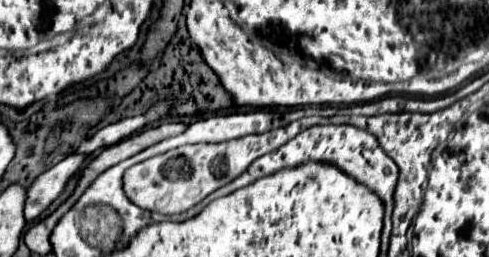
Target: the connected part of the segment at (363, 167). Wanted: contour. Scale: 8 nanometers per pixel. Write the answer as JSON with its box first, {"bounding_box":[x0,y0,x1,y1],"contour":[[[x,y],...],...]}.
{"bounding_box":[202,125,398,231],"contour":[[[316,125],[316,127],[304,129],[294,139],[290,139],[288,143],[278,147],[274,153],[268,153],[268,155],[256,159],[250,165],[250,169],[246,169],[242,173],[242,177],[236,177],[232,183],[216,189],[202,203],[208,203],[208,201],[212,201],[216,197],[222,197],[222,195],[228,195],[228,193],[232,193],[232,191],[236,191],[236,189],[240,189],[244,185],[250,185],[252,181],[256,181],[256,179],[260,179],[264,175],[272,175],[272,173],[276,173],[280,169],[300,165],[302,161],[308,161],[308,159],[330,161],[332,165],[338,165],[340,169],[346,169],[346,173],[350,173],[352,177],[358,177],[358,181],[362,181],[364,185],[370,185],[370,189],[374,189],[374,193],[378,193],[378,197],[382,197],[382,201],[386,205],[386,231],[388,231],[388,227],[390,227],[388,221],[390,221],[392,207],[394,207],[394,189],[396,189],[396,181],[398,181],[398,167],[384,153],[384,149],[378,145],[378,141],[376,141],[376,137],[372,133],[368,133],[364,129],[358,129],[354,125]]]}

